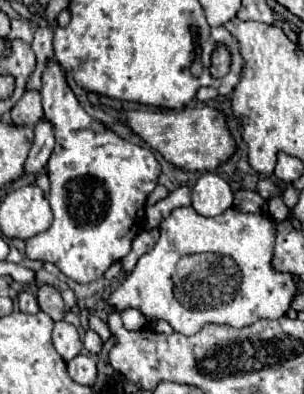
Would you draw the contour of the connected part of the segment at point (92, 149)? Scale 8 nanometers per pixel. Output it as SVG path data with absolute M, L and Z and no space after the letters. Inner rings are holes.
M49 61L43 73L43 111L45 119L55 127L55 149L47 163L51 191L49 205L53 211L53 225L27 239L27 257L35 261L55 263L63 275L77 283L91 283L131 251L131 241L145 229L145 201L157 187L161 165L151 149L121 139L117 133L107 129L101 121L89 117L79 105L77 97L65 81L65 71L57 61Z

